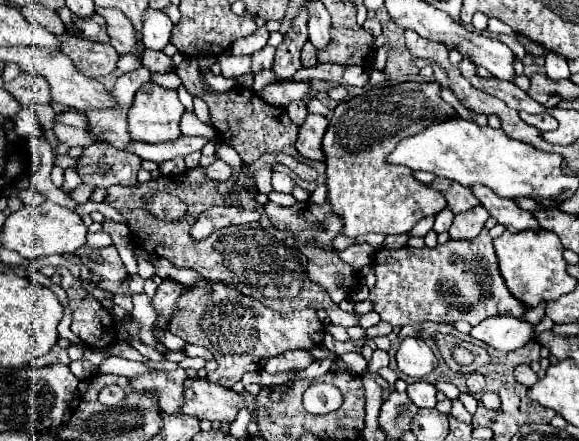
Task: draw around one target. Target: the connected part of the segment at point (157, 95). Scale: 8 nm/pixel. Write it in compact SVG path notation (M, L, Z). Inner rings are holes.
M147 82L143 84L133 100L133 106L129 108L129 134L133 140L137 142L149 142L149 144L159 144L159 142L167 142L167 140L175 140L181 136L179 130L179 120L183 114L183 106L177 98L175 90L165 90L163 86L155 84L155 82Z

